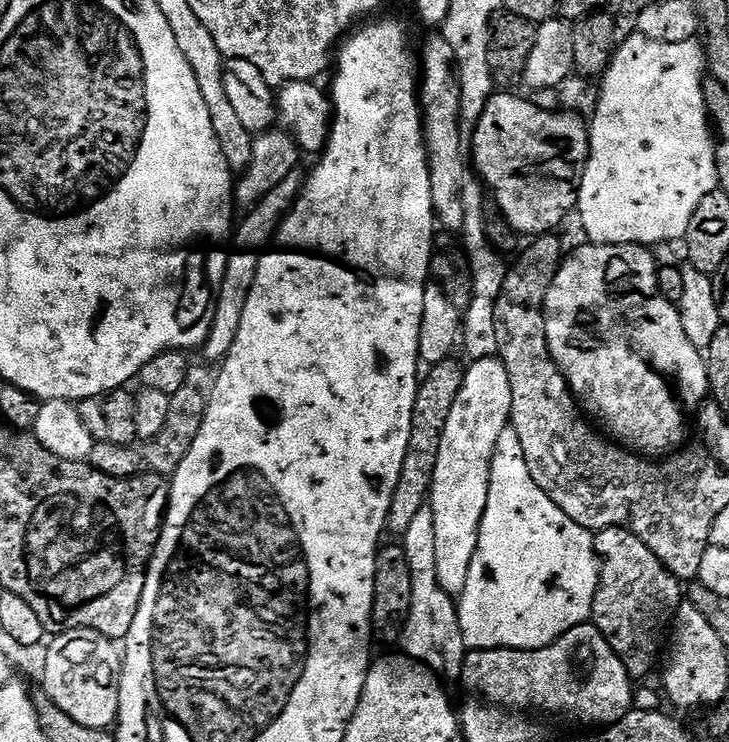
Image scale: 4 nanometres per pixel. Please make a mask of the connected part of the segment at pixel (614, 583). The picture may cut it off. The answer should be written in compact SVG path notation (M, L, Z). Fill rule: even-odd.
M601 528L595 533L596 555L600 557L600 581L598 590L594 594L594 606L592 607L591 623L596 625L596 629L606 638L610 650L618 654L622 666L626 666L628 675L633 681L640 682L643 676L648 676L652 671L657 671L662 660L662 648L660 643L665 643L666 633L670 625L676 619L676 611L680 609L682 603L682 584L676 579L676 575L630 530L623 528Z

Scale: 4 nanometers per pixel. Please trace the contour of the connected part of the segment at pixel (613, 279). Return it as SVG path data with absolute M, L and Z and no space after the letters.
M584 242L584 245L573 256L571 253L561 263L544 303L544 321L546 322L546 338L550 346L550 354L556 365L560 367L560 373L564 375L564 381L568 383L573 397L585 409L588 407L590 411L597 412L595 423L601 429L609 428L610 431L616 432L615 443L627 448L630 452L637 453L645 458L667 458L673 455L689 439L690 432L689 429L688 432L684 429L684 423L687 422L688 415L690 415L690 420L693 413L709 399L710 385L705 357L702 355L701 349L695 348L690 342L690 338L686 338L686 330L682 330L679 307L668 301L660 292L658 263L656 264L655 258L648 252L651 251L643 244L594 244Z

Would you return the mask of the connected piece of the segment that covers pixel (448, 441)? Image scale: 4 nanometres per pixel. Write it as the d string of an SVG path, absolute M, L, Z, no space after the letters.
M496 356L471 361L464 369L462 390L458 390L458 398L454 398L454 406L450 406L446 430L442 430L438 466L434 466L430 493L438 582L442 582L442 590L454 598L459 597L466 586L466 574L470 574L470 562L474 558L474 550L478 550L486 498L490 498L494 446L498 446L498 437L510 426L511 418L510 374L506 374L506 366Z

